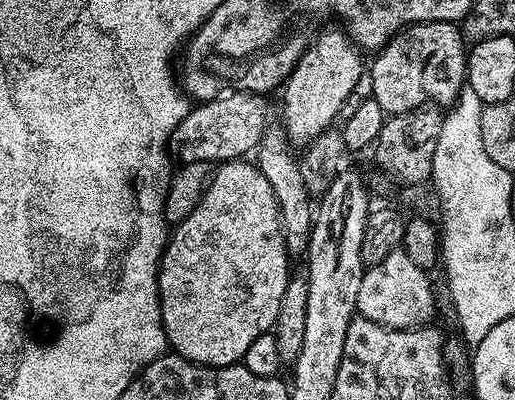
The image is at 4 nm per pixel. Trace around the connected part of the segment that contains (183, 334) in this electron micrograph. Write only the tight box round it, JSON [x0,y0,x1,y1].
[158,158,292,367]

